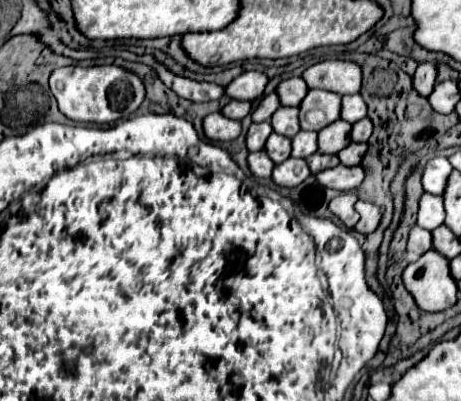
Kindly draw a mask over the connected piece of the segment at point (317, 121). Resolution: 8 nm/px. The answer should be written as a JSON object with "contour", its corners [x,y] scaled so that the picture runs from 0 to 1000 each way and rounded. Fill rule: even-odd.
{"contour":[[[672,222],[664,232],[664,247],[651,257],[651,317],[664,327],[694,327],[720,302],[738,297],[738,247],[742,242],[729,232]]]}

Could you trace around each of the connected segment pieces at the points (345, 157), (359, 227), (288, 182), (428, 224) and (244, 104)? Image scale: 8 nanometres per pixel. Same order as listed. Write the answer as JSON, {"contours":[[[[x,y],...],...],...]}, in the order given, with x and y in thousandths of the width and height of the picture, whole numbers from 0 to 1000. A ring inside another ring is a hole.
{"contours":[[[[759,357],[751,372],[742,372],[742,377],[733,382],[733,397],[738,397],[738,406],[746,406],[751,416],[781,411],[794,372],[798,372],[794,357]]],[[[772,501],[768,521],[781,531],[781,551],[768,561],[768,576],[785,581],[785,586],[807,581],[820,566],[820,556],[824,556],[829,521],[816,516],[816,511],[803,511],[794,501]]],[[[638,392],[599,411],[594,431],[590,431],[590,451],[603,466],[642,466],[655,451],[664,451],[668,441],[672,441],[672,421],[668,421],[664,401],[659,397],[638,397]]],[[[920,481],[911,491],[911,506],[907,506],[907,551],[902,551],[911,566],[937,576],[946,571],[950,561],[963,556],[963,516],[959,516],[959,491],[954,486],[933,486],[933,481]]],[[[499,252],[490,267],[482,267],[482,282],[486,282],[486,292],[495,292],[495,297],[512,297],[512,302],[521,302],[525,292],[534,292],[538,282],[542,282],[542,257],[538,252]]]]}

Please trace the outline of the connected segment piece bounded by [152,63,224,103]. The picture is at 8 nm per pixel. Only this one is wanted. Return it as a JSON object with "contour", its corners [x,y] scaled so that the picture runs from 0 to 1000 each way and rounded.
{"contour":[[[338,157],[338,167],[330,167],[343,192],[351,197],[351,207],[373,222],[386,242],[395,247],[408,247],[408,252],[425,252],[425,257],[438,257],[438,252],[464,252],[464,247],[477,247],[486,237],[486,222],[469,207],[430,207],[430,202],[412,202],[403,192],[386,192],[377,182],[369,182],[356,162]]]}

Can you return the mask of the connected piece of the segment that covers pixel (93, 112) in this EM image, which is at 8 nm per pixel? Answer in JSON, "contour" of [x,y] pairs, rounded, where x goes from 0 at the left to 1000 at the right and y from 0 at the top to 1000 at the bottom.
{"contour":[[[252,162],[191,167],[191,172],[174,167],[121,172],[108,192],[108,222],[126,252],[126,272],[148,297],[174,307],[213,307],[213,312],[282,292],[312,247],[312,212],[304,192]]]}

